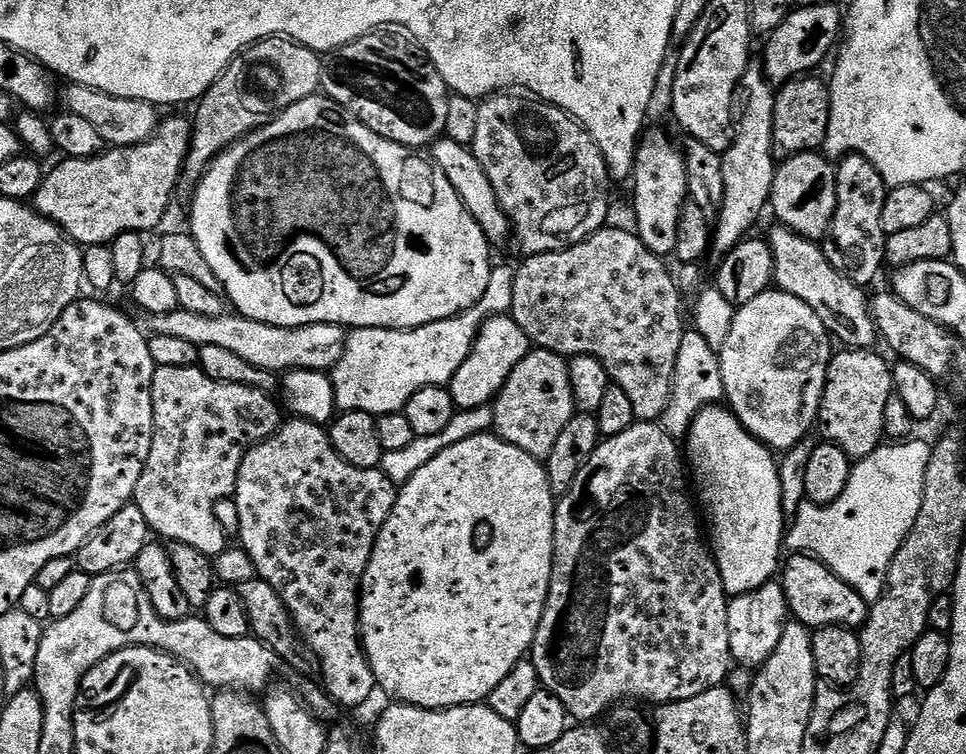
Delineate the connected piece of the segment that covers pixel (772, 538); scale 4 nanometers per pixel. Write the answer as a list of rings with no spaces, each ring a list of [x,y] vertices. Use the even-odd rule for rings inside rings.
[[[724,406],[703,408],[694,418],[686,437],[686,464],[694,481],[699,507],[706,520],[708,515],[708,520],[712,523],[710,547],[716,558],[722,586],[729,597],[758,590],[775,577],[772,576],[775,572],[777,575],[782,564],[780,548],[782,552],[786,540],[786,517],[782,507],[780,465],[777,457],[772,456],[775,456],[773,449],[758,437],[751,436],[737,416]]]

